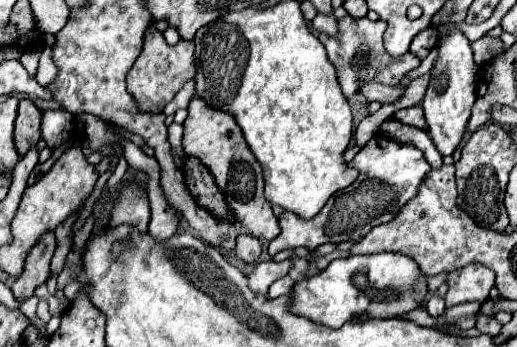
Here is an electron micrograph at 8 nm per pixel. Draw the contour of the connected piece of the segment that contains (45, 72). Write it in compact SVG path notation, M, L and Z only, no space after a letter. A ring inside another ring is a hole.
M48 47L40 55L40 67L38 67L38 73L36 73L36 81L42 87L50 87L56 77L58 77L58 67L52 59L52 47Z

